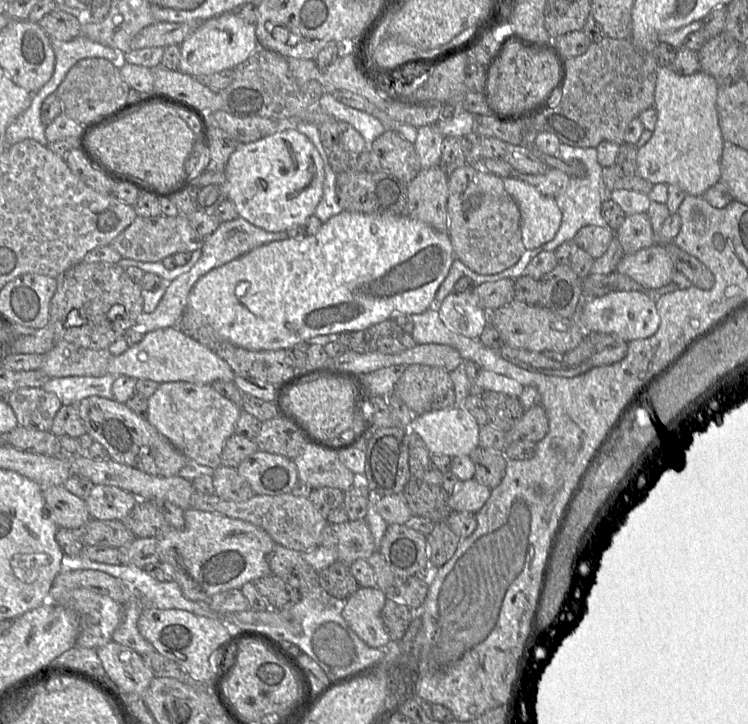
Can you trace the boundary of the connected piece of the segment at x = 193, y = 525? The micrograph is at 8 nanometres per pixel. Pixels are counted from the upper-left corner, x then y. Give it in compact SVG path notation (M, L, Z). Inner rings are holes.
M193 508L184 511L185 527L167 527L157 537L159 561L171 566L172 581L176 581L183 595L193 601L209 601L216 593L241 587L247 582L271 575L269 554L276 546L275 541L262 528L249 522L230 518L219 513L204 512Z

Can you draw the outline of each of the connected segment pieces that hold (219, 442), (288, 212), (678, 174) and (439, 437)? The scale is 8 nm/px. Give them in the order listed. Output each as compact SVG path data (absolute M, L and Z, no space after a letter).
M184 381L165 382L159 384L155 393L148 398L148 416L147 421L155 427L168 441L188 459L194 460L200 465L208 466L213 469L221 465L221 454L226 440L235 433L236 422L241 414L242 409L229 399L218 393L210 384L193 384Z
M285 125L276 133L255 142L239 144L237 149L229 157L224 173L228 181L228 199L235 204L239 216L246 219L254 226L268 232L281 232L295 226L303 225L310 216L314 215L314 211L323 194L323 183L325 178L323 161L313 143L304 134L299 132L295 125Z
M659 66L657 72L654 108L657 121L649 141L637 149L637 175L655 185L676 184L688 195L702 196L721 178L721 156L724 139L716 108L718 85L709 74L699 70L691 75L679 75L672 69Z
M451 408L414 416L409 426L418 434L431 454L450 457L470 455L479 446L480 425L464 408Z

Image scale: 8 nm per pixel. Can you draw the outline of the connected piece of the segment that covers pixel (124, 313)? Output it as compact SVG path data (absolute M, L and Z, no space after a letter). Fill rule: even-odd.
M84 262L72 266L57 277L57 288L50 302L49 326L57 339L64 339L77 346L101 350L108 347L131 327L143 311L141 287L132 281L126 269L117 263Z

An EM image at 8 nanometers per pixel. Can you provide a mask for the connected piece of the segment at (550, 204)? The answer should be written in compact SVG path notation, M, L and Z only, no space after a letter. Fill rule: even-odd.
M517 177L503 178L506 192L517 203L521 213L521 235L526 249L551 241L558 232L562 213L555 198L542 194Z

